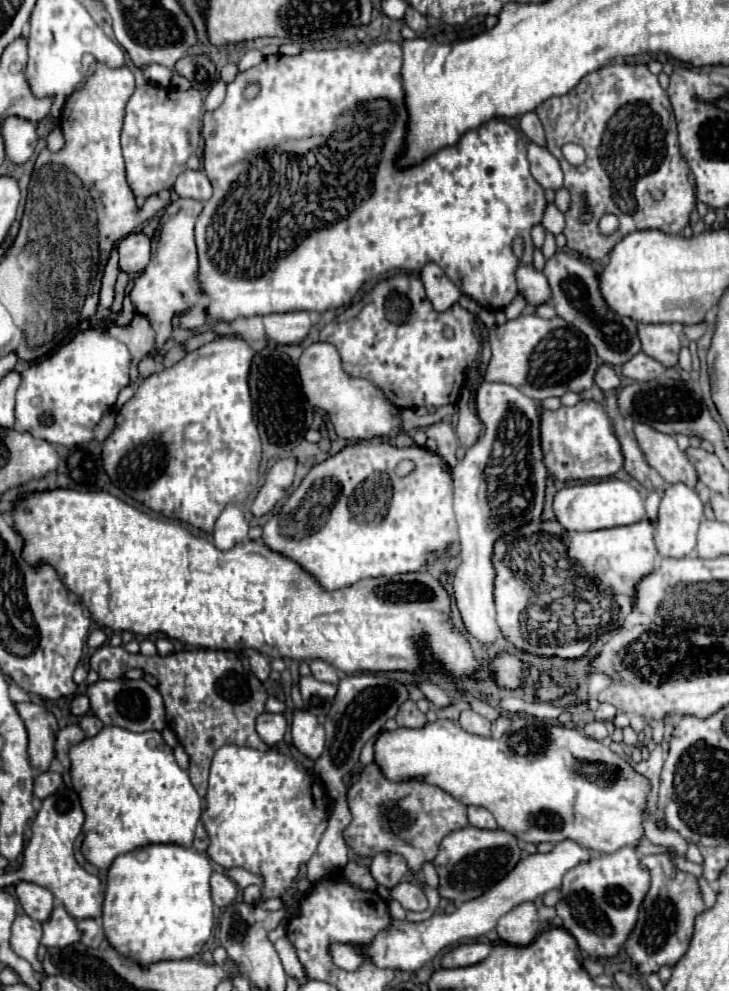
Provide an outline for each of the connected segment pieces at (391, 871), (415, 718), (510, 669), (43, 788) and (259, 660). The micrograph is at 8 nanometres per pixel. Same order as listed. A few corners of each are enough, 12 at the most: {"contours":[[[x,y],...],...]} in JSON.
{"contours":[[[378,853],[370,865],[374,881],[394,889],[408,867],[396,853]],[[408,699],[398,709],[396,721],[400,727],[422,727],[426,715]],[[508,653],[496,657],[498,685],[516,689],[524,669]],[[38,773],[34,795],[38,799],[56,793],[62,785],[60,773]],[[264,655],[250,657],[252,673],[264,683],[270,675],[270,663]]]}

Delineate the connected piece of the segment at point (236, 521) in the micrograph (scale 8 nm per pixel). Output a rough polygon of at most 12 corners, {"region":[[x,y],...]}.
{"region":[[236,505],[216,521],[222,551],[248,541],[248,523]]}

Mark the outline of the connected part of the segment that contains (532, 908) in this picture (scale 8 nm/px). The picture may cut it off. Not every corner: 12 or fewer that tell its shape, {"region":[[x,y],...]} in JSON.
{"region":[[532,901],[516,905],[496,925],[500,939],[532,943],[540,921]]}

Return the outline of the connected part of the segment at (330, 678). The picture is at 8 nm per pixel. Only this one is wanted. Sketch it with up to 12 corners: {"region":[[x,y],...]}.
{"region":[[310,661],[318,681],[338,683],[338,673],[326,661]]}

